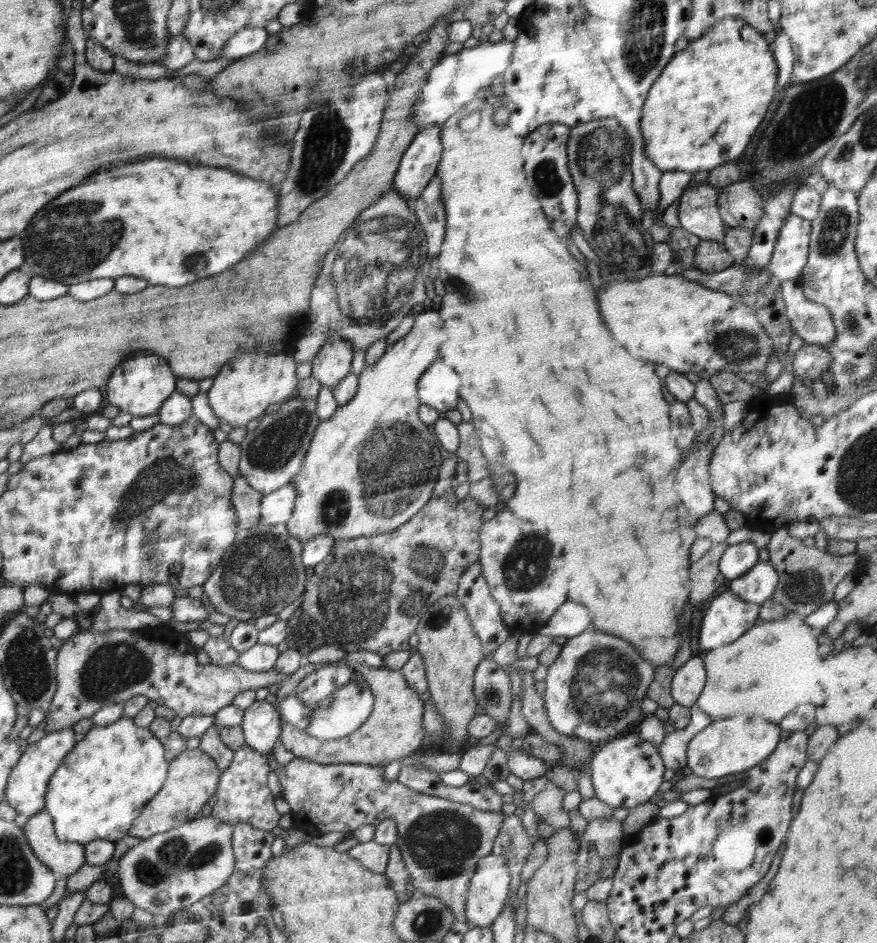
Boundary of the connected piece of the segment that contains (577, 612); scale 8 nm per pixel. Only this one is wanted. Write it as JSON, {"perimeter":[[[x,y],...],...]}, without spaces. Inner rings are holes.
{"perimeter":[[[568,600],[554,611],[538,633],[550,637],[564,636],[569,639],[578,636],[591,626],[592,617],[589,610],[579,602]]]}

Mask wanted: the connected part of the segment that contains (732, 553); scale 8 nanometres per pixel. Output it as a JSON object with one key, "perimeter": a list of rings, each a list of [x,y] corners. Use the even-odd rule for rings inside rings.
{"perimeter":[[[749,540],[730,545],[719,561],[721,574],[729,581],[747,574],[759,562],[758,551],[759,548]]]}

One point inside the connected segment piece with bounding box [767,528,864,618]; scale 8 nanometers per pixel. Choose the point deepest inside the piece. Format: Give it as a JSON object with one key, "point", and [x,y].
{"point":[808,576]}

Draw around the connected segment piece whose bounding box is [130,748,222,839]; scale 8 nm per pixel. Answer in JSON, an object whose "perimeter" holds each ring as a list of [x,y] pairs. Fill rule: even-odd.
{"perimeter":[[[199,748],[181,752],[172,759],[172,774],[168,774],[168,786],[164,786],[164,790],[160,789],[160,794],[156,793],[155,798],[143,806],[138,820],[130,828],[131,836],[147,839],[155,834],[167,833],[186,824],[191,818],[201,816],[208,799],[218,788],[221,774],[210,755]]]}

